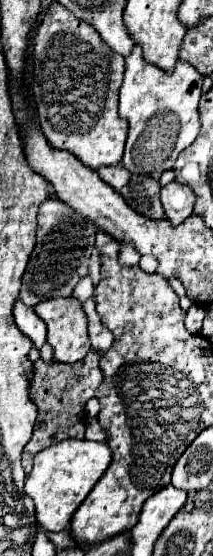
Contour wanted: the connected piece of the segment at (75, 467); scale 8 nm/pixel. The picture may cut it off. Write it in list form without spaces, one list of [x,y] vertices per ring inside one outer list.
[[[64,439],[40,451],[40,455],[36,455],[34,459],[34,469],[26,477],[26,487],[24,487],[24,491],[32,497],[36,505],[36,519],[40,527],[52,533],[68,529],[74,511],[80,507],[86,495],[94,489],[98,479],[108,469],[110,461],[112,461],[112,453],[106,443],[96,443],[86,439],[82,441]]]

